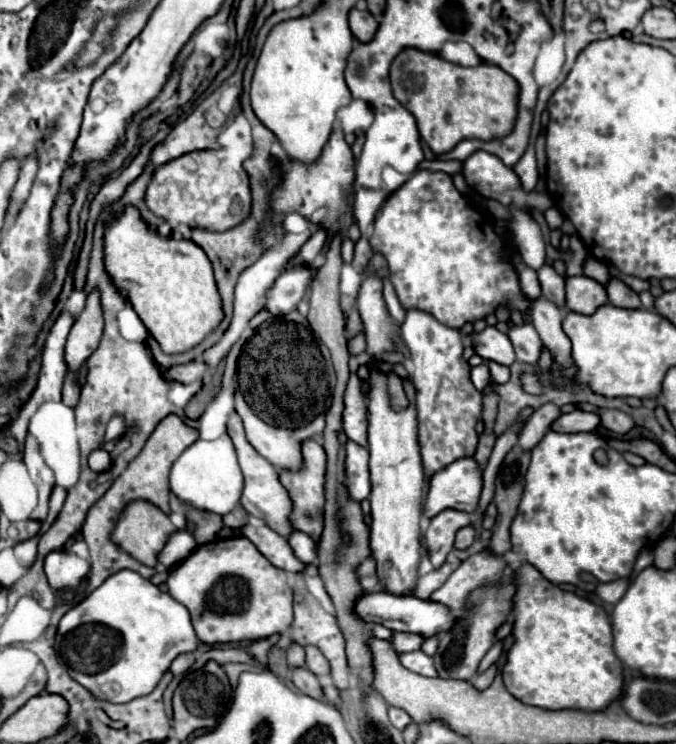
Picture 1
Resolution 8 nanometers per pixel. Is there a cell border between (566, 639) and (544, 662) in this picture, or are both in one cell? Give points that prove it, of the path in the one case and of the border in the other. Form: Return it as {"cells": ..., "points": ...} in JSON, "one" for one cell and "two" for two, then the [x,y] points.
{"cells":"one","points":[[557,653]]}

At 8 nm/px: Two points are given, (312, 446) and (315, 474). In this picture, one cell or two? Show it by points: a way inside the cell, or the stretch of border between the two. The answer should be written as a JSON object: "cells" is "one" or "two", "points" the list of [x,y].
{"cells":"one","points":[[312,460]]}

